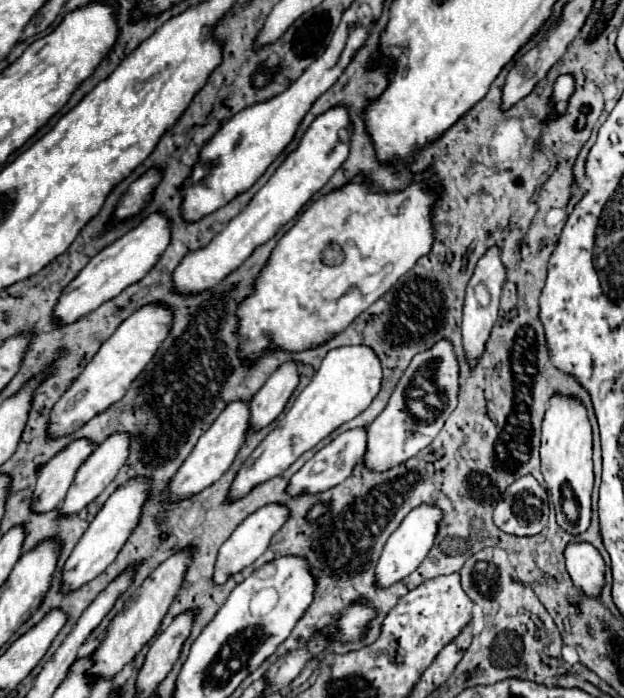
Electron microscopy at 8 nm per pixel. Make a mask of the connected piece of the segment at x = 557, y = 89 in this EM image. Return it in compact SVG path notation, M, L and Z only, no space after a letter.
M560 76L554 84L554 102L556 112L562 114L566 110L566 100L570 98L570 92L574 90L574 78L572 76Z

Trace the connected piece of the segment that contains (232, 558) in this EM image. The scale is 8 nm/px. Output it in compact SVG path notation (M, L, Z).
M278 502L266 504L266 506L262 506L260 510L256 510L254 514L250 514L250 516L232 532L232 536L226 540L226 544L222 544L220 554L218 554L218 562L216 562L214 582L216 582L216 584L226 582L226 578L228 578L230 574L240 572L242 568L250 566L260 554L264 554L266 548L268 548L268 544L270 544L270 540L272 540L272 536L288 522L288 518L290 518L288 506L286 506L286 504L278 504Z

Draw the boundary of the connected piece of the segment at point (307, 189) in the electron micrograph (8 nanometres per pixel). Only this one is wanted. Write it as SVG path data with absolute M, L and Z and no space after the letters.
M338 104L316 116L316 120L300 138L296 150L286 156L286 160L276 168L266 186L256 192L250 204L234 220L230 220L230 224L206 248L192 252L186 256L186 260L182 260L174 272L174 284L178 284L182 292L202 292L202 288L214 288L214 284L238 268L238 264L242 264L254 248L268 242L284 224L288 224L302 210L302 206L332 178L332 174L348 158L350 138L352 122L348 106Z

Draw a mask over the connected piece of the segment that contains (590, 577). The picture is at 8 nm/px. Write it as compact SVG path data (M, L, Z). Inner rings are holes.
M572 542L564 550L564 558L572 582L590 592L590 596L598 596L604 584L604 560L600 552L590 542Z

